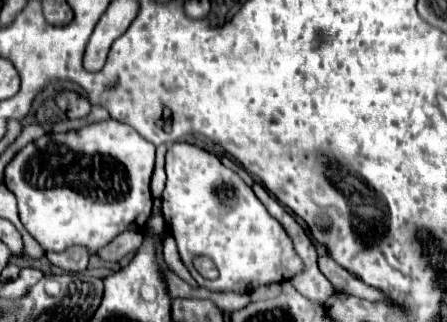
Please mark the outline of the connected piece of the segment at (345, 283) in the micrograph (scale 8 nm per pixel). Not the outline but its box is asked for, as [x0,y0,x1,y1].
[319,256,391,304]

